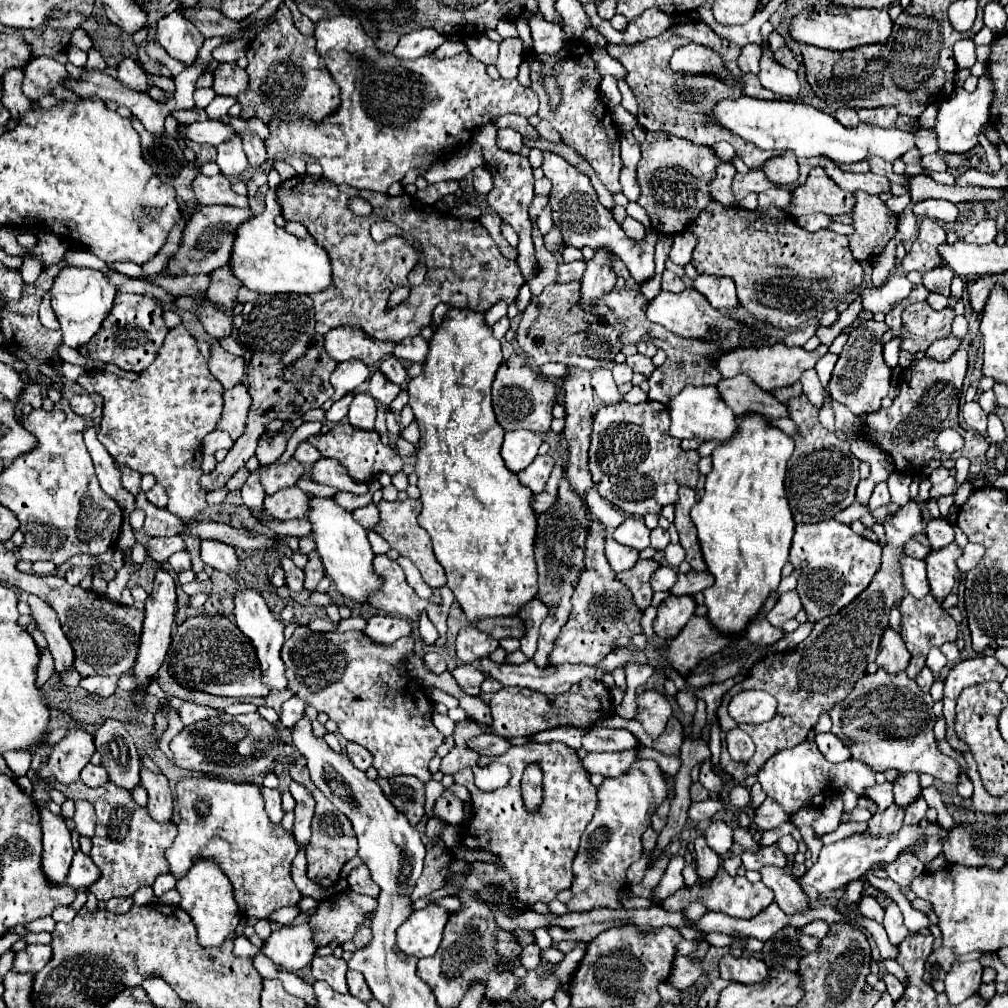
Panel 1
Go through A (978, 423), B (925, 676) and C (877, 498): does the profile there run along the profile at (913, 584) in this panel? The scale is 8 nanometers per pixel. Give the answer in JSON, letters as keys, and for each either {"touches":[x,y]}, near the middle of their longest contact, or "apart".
{"A":"apart","B":"apart","C":"apart"}

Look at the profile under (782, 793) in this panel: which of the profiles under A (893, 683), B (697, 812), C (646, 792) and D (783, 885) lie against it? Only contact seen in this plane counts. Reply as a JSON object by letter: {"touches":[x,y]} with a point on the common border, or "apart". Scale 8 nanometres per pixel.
{"A":{"touches":[865,763]},"B":"apart","C":"apart","D":"apart"}

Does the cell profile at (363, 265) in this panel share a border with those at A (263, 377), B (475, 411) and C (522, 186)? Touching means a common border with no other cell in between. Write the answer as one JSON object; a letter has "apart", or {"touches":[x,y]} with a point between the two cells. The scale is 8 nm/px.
{"A":{"touches":[314,316]},"B":{"touches":[468,309]},"C":{"touches":[520,270]}}

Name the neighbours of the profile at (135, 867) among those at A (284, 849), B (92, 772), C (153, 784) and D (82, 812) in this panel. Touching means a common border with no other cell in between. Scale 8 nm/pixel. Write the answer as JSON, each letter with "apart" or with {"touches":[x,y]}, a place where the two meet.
{"A":{"touches":[167,848]},"B":{"touches":[92,787]},"C":{"touches":[155,819]},"D":{"touches":[94,813]}}

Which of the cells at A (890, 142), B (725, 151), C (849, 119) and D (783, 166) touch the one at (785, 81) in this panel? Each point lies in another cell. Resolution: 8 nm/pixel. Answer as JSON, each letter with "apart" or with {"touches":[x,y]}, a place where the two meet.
{"A":{"touches":[787,100]},"B":"apart","C":"apart","D":"apart"}

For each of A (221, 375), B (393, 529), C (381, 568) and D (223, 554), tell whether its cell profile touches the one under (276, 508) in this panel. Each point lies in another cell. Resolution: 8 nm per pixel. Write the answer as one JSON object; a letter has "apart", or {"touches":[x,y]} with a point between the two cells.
{"A":"apart","B":"apart","C":"apart","D":"apart"}

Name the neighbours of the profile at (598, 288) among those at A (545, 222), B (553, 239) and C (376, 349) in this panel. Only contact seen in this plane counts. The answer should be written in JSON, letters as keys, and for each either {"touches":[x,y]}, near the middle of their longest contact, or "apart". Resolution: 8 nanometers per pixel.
{"A":"apart","B":"apart","C":"apart"}

